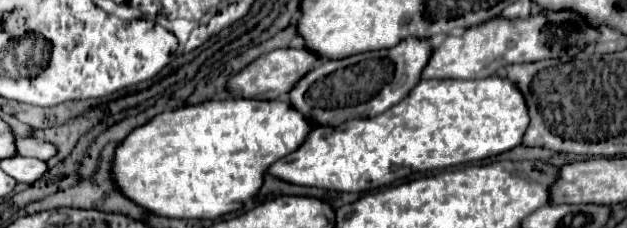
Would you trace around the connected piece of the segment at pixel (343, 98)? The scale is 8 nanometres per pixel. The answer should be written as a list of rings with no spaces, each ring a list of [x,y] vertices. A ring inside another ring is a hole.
[[[407,38],[389,50],[373,50],[343,60],[317,62],[289,92],[289,104],[311,124],[339,126],[353,118],[371,118],[383,114],[401,102],[421,80],[421,70],[429,60],[433,46],[429,40]]]

